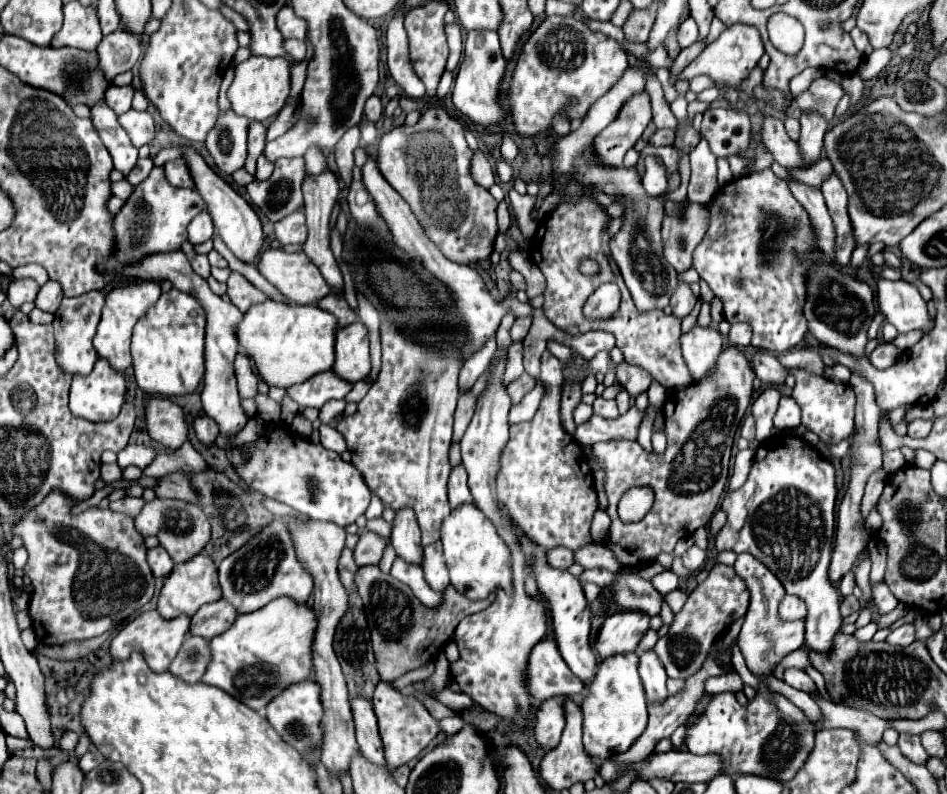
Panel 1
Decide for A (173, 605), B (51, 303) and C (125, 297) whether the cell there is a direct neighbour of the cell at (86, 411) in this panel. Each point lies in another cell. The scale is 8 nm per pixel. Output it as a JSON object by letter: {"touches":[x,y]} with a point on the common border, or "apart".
{"A":"apart","B":"apart","C":{"touches":[110,364]}}

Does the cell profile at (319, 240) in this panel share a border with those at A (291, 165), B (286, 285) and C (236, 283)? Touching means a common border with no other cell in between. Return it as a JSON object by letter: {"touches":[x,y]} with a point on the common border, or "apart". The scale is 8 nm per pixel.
{"A":{"touches":[301,190]},"B":{"touches":[317,268]},"C":"apart"}

